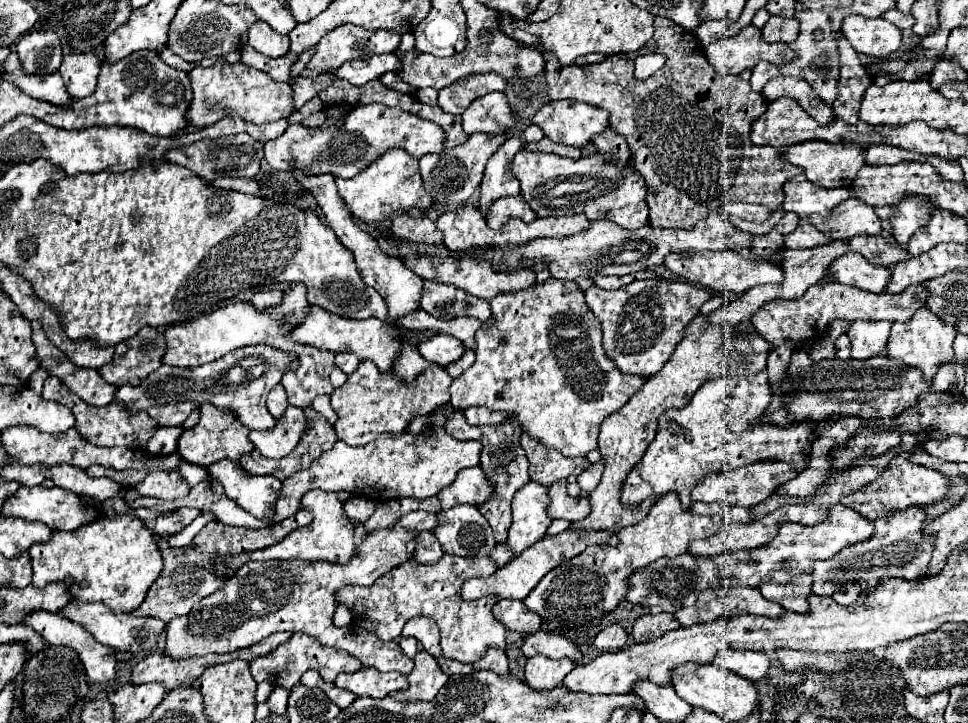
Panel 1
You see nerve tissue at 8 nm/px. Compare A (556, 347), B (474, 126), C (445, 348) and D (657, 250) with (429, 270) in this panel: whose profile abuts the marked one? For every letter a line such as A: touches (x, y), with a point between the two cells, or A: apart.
A: touches (511, 290)
B: apart
C: apart
D: touches (479, 259)

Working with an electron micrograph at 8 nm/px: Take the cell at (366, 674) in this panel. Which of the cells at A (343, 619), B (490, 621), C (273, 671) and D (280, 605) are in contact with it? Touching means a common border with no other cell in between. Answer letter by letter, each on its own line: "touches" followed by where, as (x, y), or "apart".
A: apart
B: apart
C: touches (347, 672)
D: touches (385, 671)

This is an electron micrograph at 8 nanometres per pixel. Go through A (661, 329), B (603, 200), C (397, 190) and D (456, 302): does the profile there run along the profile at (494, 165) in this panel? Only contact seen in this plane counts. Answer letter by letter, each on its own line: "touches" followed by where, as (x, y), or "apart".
A: apart
B: touches (513, 171)
C: apart
D: apart

